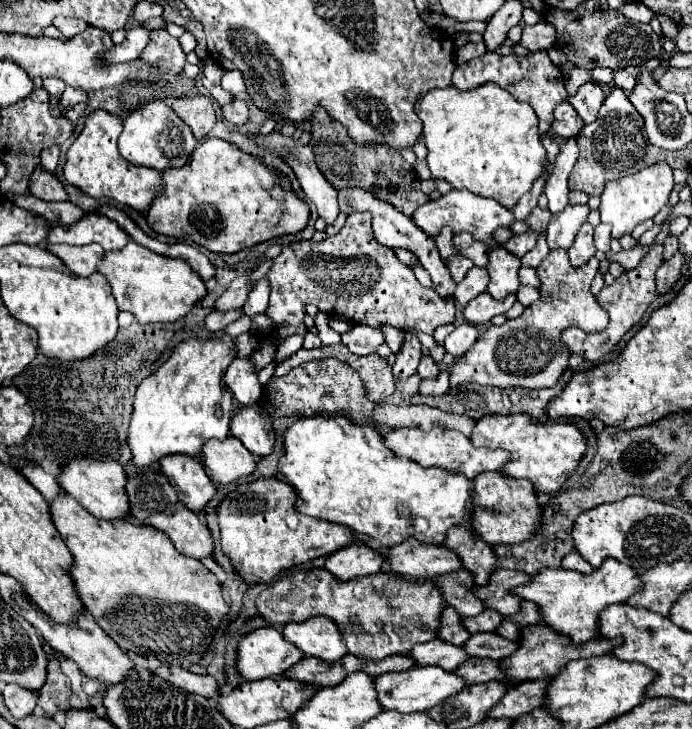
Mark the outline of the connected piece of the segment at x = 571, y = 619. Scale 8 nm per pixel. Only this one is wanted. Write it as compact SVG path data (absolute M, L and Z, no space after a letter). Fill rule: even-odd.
M608 558L592 574L580 574L564 568L544 568L542 572L532 576L530 584L518 586L512 592L522 596L524 600L536 602L546 624L552 626L556 632L570 636L574 644L584 644L592 638L600 638L598 620L604 608L612 604L622 604L628 600L628 596L640 592L640 578L638 572L630 566L624 566L618 560Z

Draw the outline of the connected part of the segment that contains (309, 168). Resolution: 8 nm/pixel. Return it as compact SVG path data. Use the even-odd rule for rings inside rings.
M272 132L264 138L256 136L256 140L260 144L264 144L270 152L276 152L278 156L282 156L292 166L304 194L316 204L320 218L324 218L326 224L332 224L340 212L338 210L338 192L320 174L316 162L314 162L312 150L308 146L306 148L300 146L298 140L292 140L288 136L276 134L276 132Z

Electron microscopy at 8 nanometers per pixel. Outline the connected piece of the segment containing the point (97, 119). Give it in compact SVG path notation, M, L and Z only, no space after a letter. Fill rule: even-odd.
M94 110L92 114L88 114L84 130L66 152L64 176L70 184L78 186L94 198L112 198L138 212L144 212L162 190L162 174L158 170L128 164L128 160L118 154L116 140L120 136L120 124L124 124L122 116L110 114L106 110Z

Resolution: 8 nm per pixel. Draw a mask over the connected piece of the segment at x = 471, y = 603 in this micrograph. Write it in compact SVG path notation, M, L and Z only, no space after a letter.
M460 568L456 572L440 576L436 582L442 586L448 604L454 606L462 618L476 616L484 610L484 604L480 604L480 600L472 596L472 588L476 588L476 584L472 582L472 572Z

